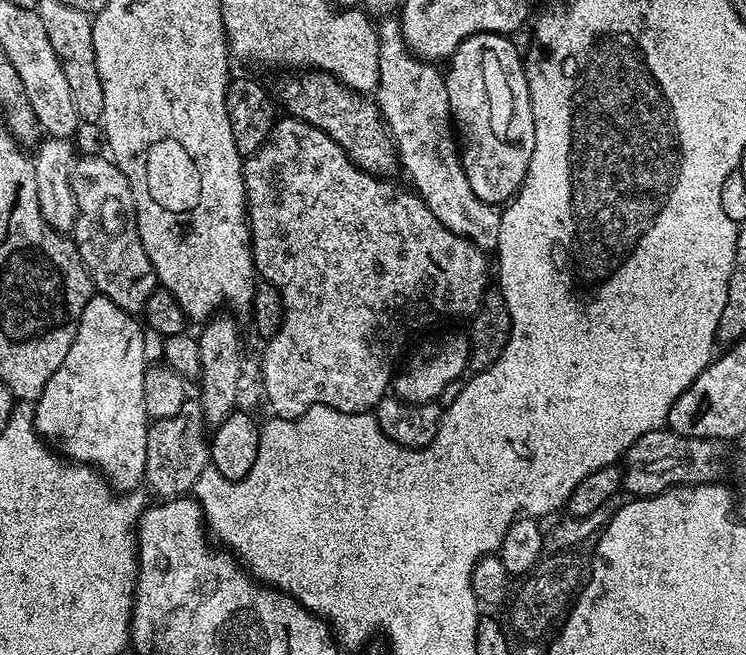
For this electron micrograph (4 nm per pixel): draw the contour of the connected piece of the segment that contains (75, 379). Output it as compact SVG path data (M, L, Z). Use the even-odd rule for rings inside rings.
M93 294L89 301L86 302L85 309L82 310L81 320L77 324L77 332L74 333L74 342L70 346L70 351L66 354L66 359L62 361L62 366L58 366L58 370L54 370L54 378L50 378L50 382L46 382L46 390L42 390L42 394L34 402L36 432L44 437L45 441L59 455L73 462L91 464L105 480L111 483L113 489L124 494L137 489L141 485L144 479L144 471L146 470L146 438L148 437L150 417L147 414L146 402L143 400L143 378L146 369L143 331L145 332L145 329L142 327L141 321L133 313L123 312L118 306L114 306L114 302L110 298Z

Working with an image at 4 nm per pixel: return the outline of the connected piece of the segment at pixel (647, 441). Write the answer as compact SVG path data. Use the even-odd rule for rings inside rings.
M671 430L642 434L622 457L622 488L636 498L657 496L667 488L682 484L715 484L724 472L728 452L723 440L703 440L697 436L683 436Z

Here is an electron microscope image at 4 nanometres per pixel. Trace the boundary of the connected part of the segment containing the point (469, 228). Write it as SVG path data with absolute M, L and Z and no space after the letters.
M396 18L379 21L380 86L374 99L380 106L392 143L396 146L399 167L412 179L411 187L425 206L454 234L466 238L486 254L495 253L498 246L501 209L482 202L470 187L462 153L454 135L450 102L444 85L445 73L435 63L413 56L404 41L404 31Z

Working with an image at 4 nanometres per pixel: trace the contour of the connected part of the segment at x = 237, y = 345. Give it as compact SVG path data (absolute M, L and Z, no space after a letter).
M213 314L203 321L201 332L198 332L199 346L198 351L201 355L201 372L198 379L200 385L200 397L198 403L204 423L208 426L221 424L224 419L237 407L236 399L240 396L240 379L244 376L244 340L240 337L240 324L235 315Z

